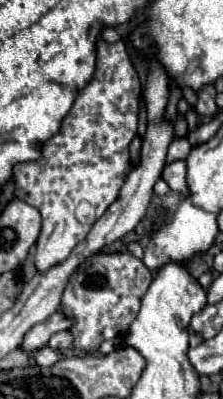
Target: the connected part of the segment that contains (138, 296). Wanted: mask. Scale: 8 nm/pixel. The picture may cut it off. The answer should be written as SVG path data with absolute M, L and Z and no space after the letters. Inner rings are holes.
M98 252L82 262L72 272L60 300L60 312L74 320L68 330L74 338L74 348L92 354L104 340L124 336L140 310L142 296L146 294L150 282L152 272L130 252Z

